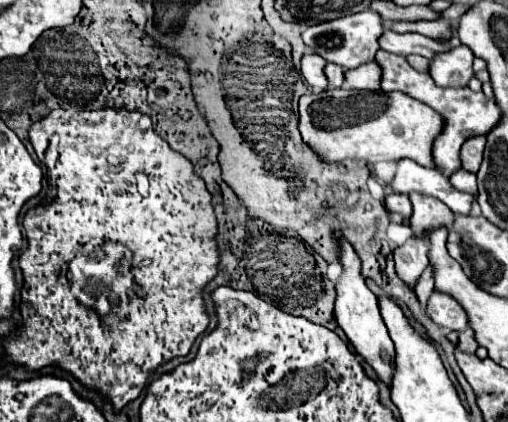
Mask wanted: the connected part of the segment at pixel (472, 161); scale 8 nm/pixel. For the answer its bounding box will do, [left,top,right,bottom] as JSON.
[461,135,487,171]

